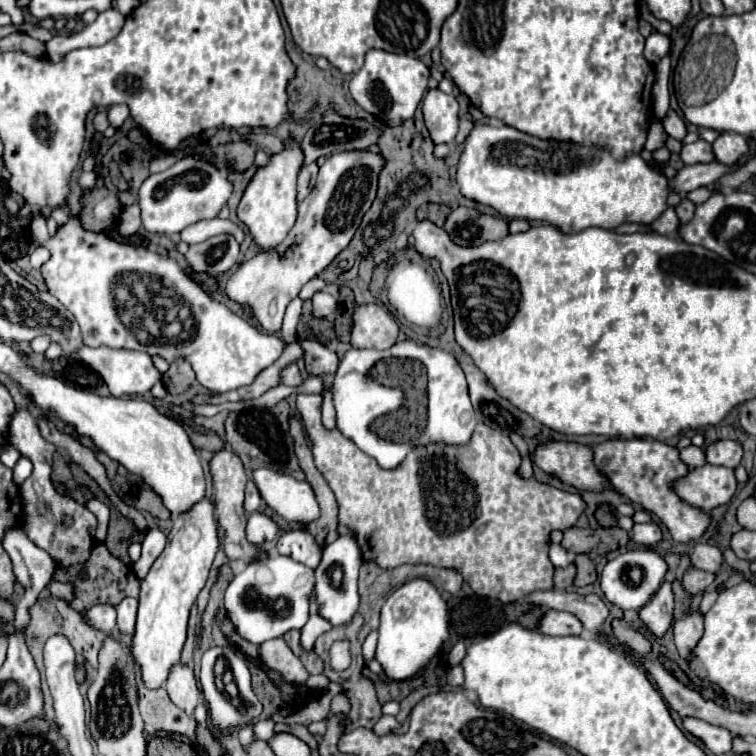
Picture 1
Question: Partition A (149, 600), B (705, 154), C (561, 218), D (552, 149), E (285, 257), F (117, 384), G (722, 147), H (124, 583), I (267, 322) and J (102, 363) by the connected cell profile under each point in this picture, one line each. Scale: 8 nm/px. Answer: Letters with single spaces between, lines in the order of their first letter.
A
B
C D
E I
F J
G
H

